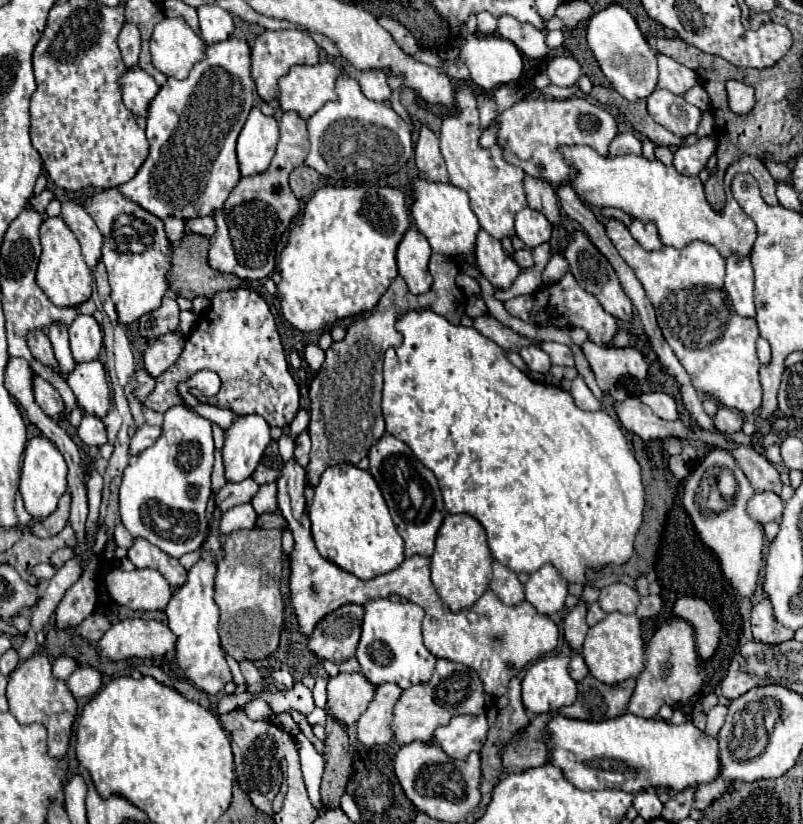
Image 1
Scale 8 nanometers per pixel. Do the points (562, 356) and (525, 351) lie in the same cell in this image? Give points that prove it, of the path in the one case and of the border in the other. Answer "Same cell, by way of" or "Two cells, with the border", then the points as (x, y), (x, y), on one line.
Two cells, with the border (536, 344), (538, 348), (541, 348), (544, 352), (546, 352), (546, 354), (548, 354), (553, 365)

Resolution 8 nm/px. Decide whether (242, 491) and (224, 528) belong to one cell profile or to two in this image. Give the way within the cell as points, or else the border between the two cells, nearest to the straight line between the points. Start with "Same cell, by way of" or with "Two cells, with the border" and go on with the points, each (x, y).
Two cells, with the border (221, 513), (227, 512), (228, 510), (230, 510), (230, 508), (240, 506), (240, 504), (250, 503)

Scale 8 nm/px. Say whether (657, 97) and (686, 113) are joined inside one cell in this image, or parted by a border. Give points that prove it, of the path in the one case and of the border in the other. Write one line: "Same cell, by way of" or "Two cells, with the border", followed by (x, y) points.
Same cell, by way of (668, 119)

